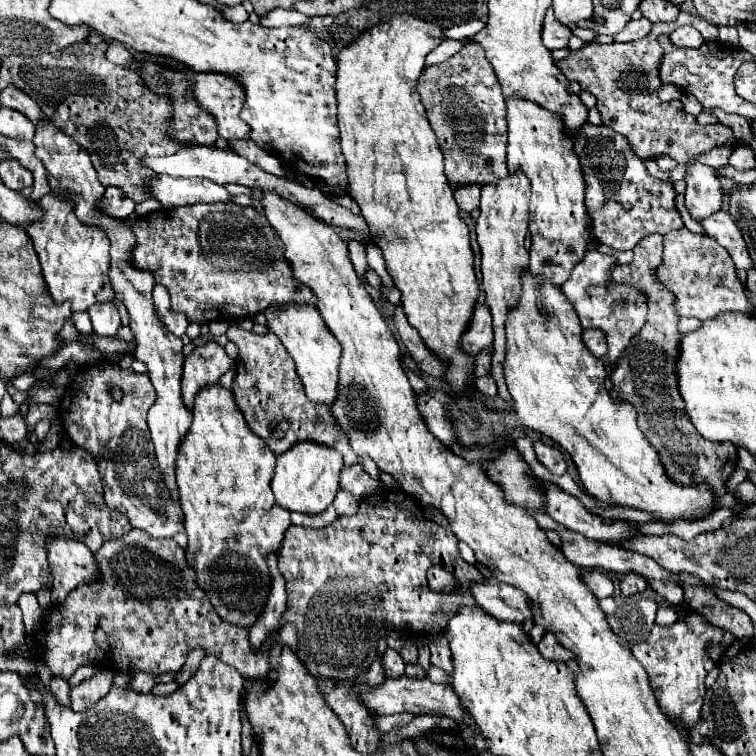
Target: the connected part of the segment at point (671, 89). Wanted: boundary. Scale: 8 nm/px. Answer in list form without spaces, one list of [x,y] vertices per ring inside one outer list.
[[[662,84],[658,90],[658,96],[660,96],[660,100],[674,100],[674,98],[682,96],[682,90],[678,90],[678,86],[674,86],[674,84]]]

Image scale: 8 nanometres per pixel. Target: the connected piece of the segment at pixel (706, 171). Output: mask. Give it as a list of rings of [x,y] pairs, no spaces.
[[[690,162],[686,164],[684,182],[686,208],[694,220],[702,220],[722,208],[722,188],[714,168],[700,162]]]

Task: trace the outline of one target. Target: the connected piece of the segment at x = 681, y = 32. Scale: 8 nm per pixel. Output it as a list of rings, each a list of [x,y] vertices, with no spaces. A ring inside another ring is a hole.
[[[682,26],[682,28],[676,28],[672,34],[670,34],[670,40],[674,46],[682,46],[682,48],[700,48],[704,38],[698,30],[690,28],[690,26]]]

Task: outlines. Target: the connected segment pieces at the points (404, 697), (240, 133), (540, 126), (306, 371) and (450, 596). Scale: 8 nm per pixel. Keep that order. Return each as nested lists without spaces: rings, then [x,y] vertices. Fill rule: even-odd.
[[[402,676],[402,678],[386,678],[382,686],[370,690],[366,686],[362,688],[354,688],[354,692],[362,694],[366,706],[376,712],[376,714],[398,714],[398,712],[412,712],[412,714],[434,714],[434,716],[448,716],[452,718],[458,728],[470,728],[472,730],[472,740],[474,740],[474,746],[478,748],[478,752],[488,752],[488,742],[486,742],[486,736],[478,730],[478,724],[474,720],[474,716],[462,706],[458,694],[454,694],[452,686],[450,684],[434,684],[430,682],[428,678],[422,678],[422,680],[412,680],[408,676]]]
[[[198,74],[192,92],[198,104],[216,118],[222,138],[248,138],[248,126],[240,118],[242,90],[230,78],[222,78],[222,74]]]
[[[512,94],[506,98],[506,120],[508,120],[508,170],[514,172],[518,166],[524,170],[532,184],[532,198],[530,198],[530,218],[528,230],[532,234],[532,248],[530,248],[530,272],[534,276],[546,276],[556,286],[562,286],[574,266],[584,258],[588,252],[586,244],[592,238],[586,232],[588,218],[584,208],[584,180],[580,172],[580,160],[574,150],[574,142],[566,136],[566,126],[562,114],[552,114],[550,110],[538,106],[536,102]]]
[[[286,304],[286,306],[270,306],[264,310],[268,318],[268,328],[280,338],[288,354],[296,362],[296,372],[304,384],[306,396],[312,402],[324,402],[332,406],[336,398],[336,384],[338,384],[338,360],[340,360],[340,346],[338,340],[326,330],[322,316],[310,304]]]
[[[380,492],[362,498],[354,516],[336,518],[326,528],[302,528],[290,526],[282,540],[278,570],[286,580],[286,612],[284,622],[296,622],[298,626],[298,658],[310,670],[312,676],[332,680],[354,680],[370,668],[374,660],[380,660],[386,648],[390,632],[412,632],[422,636],[442,634],[446,622],[460,604],[474,604],[470,594],[470,582],[484,580],[478,570],[466,564],[458,550],[458,538],[448,526],[440,526],[422,518],[420,512],[412,514],[412,498],[404,492]],[[438,564],[456,576],[460,590],[456,592],[432,592],[428,586],[426,570]]]

